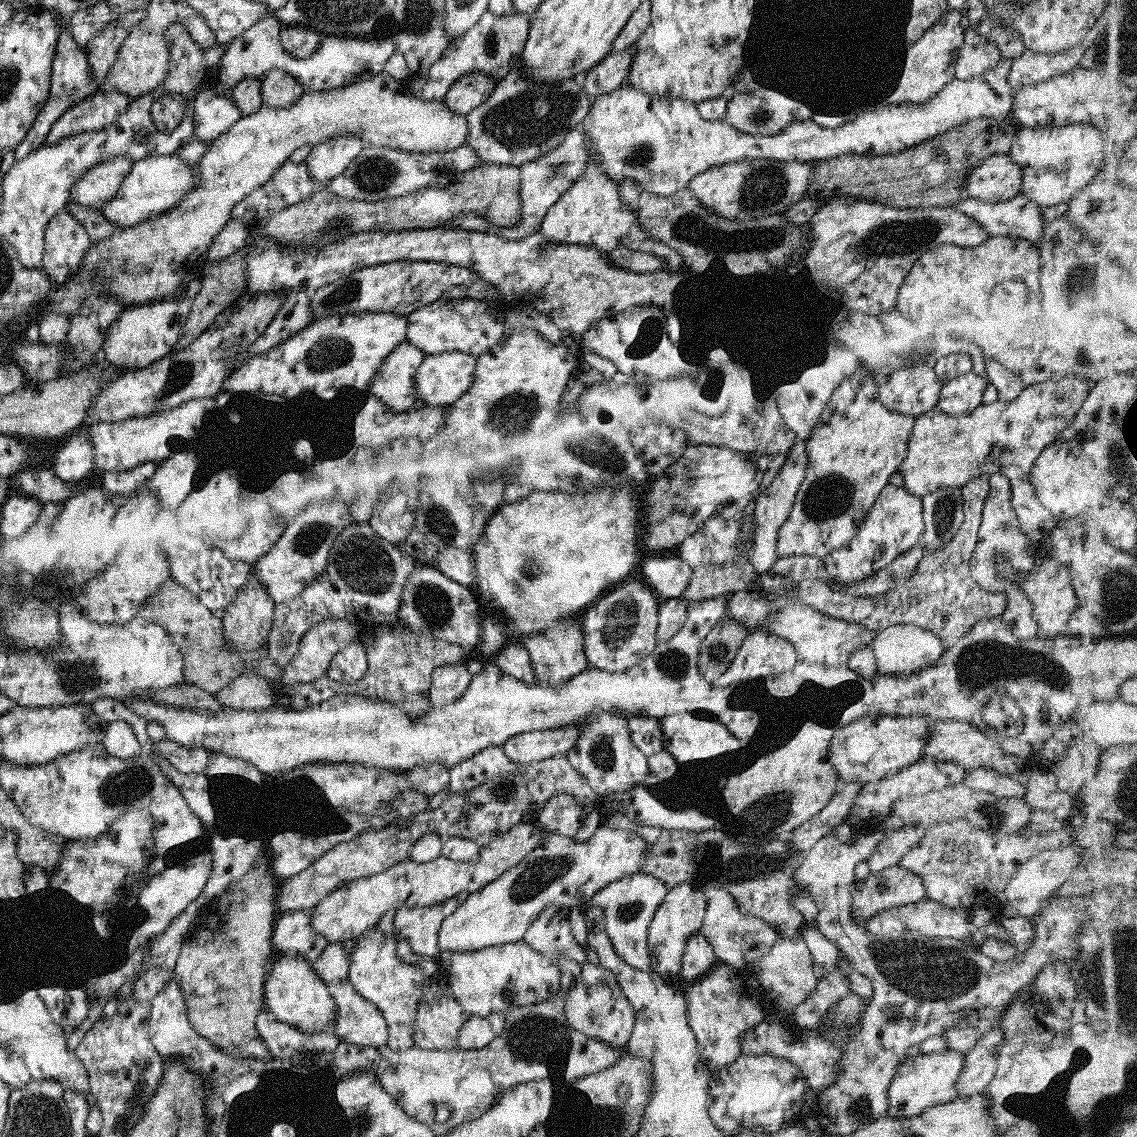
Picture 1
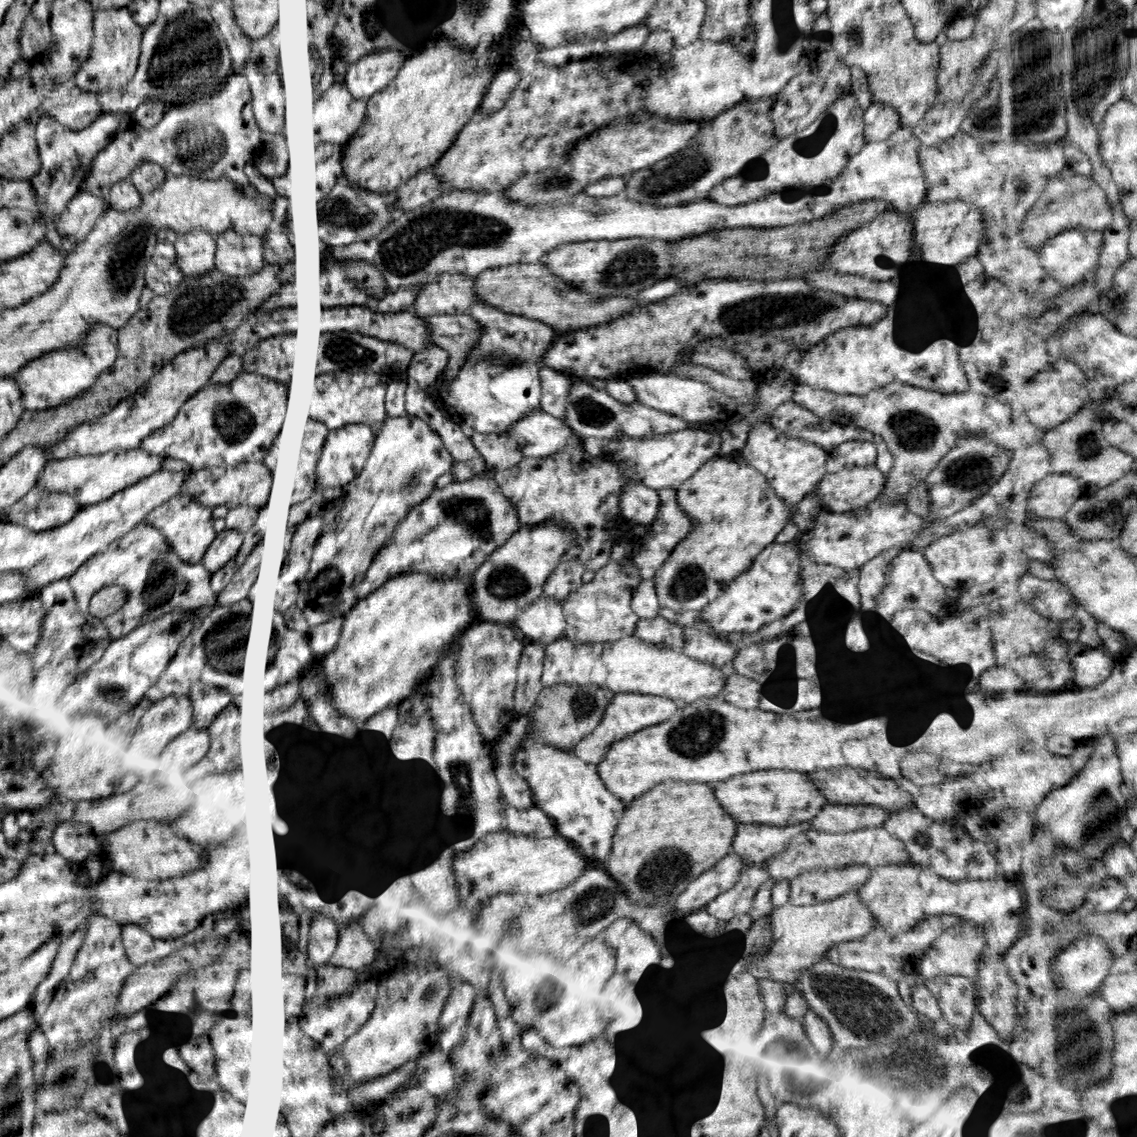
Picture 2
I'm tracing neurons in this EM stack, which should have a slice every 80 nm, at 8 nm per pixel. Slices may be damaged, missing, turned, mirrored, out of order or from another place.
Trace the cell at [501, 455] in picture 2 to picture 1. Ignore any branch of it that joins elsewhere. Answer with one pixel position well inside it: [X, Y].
[753, 424]

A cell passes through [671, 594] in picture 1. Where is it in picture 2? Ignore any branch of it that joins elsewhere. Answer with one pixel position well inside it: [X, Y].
[542, 623]

